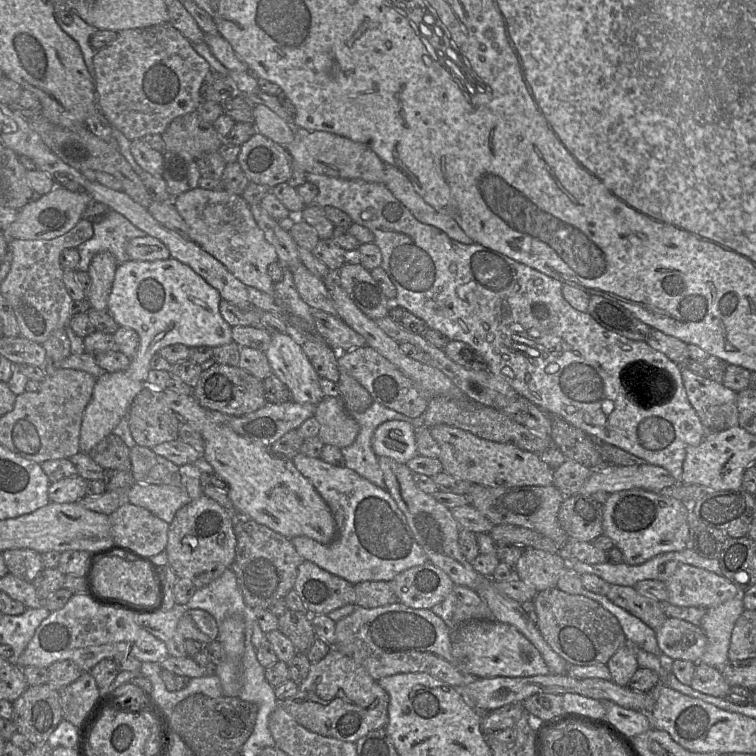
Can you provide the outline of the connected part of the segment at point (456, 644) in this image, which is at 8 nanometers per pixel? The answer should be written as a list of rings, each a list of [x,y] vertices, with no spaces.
[[[496,620],[465,623],[452,633],[452,655],[477,678],[530,677],[550,672],[537,648],[515,627]]]

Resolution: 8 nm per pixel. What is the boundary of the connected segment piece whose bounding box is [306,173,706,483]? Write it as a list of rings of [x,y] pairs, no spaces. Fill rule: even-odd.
[[[307,173],[306,181],[318,187],[318,195],[314,199],[314,205],[336,207],[347,213],[354,223],[368,228],[373,233],[373,243],[379,247],[382,254],[381,267],[386,271],[397,290],[397,296],[393,304],[399,305],[421,318],[430,329],[439,331],[448,339],[462,341],[473,347],[484,357],[489,371],[508,383],[519,395],[527,398],[550,416],[562,418],[569,424],[583,430],[599,443],[612,444],[643,459],[646,464],[665,468],[676,479],[677,483],[681,482],[686,449],[688,446],[697,446],[702,442],[706,437],[706,428],[688,400],[682,378],[682,368],[679,364],[649,346],[645,341],[631,340],[607,330],[588,313],[579,312],[571,307],[562,294],[562,284],[567,283],[562,283],[481,244],[474,242],[466,245],[453,240],[440,229],[418,221],[383,183],[335,178],[314,173]]]

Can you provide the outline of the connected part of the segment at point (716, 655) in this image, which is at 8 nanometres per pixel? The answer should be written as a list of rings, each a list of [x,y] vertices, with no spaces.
[[[743,593],[717,606],[708,608],[700,627],[707,637],[707,645],[700,663],[721,668],[728,660],[728,652],[733,628],[745,610]]]

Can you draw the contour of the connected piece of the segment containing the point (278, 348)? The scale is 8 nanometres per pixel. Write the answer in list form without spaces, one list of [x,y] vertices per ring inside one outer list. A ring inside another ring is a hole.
[[[293,333],[271,337],[265,353],[272,372],[288,386],[293,401],[317,405],[324,397],[320,376],[304,353],[301,340]]]

